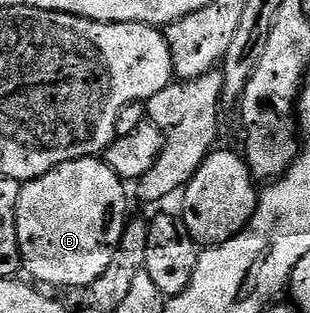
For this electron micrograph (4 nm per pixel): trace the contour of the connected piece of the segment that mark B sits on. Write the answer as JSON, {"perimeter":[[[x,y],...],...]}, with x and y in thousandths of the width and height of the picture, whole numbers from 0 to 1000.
{"perimeter":[[[316,505],[206,518],[129,569],[81,578],[58,604],[52,658],[68,853],[87,856],[126,911],[165,907],[174,920],[255,927],[287,920],[310,888],[323,888],[323,875],[335,875],[335,863],[348,863],[348,837],[361,837],[406,732],[406,601],[400,578]]]}

